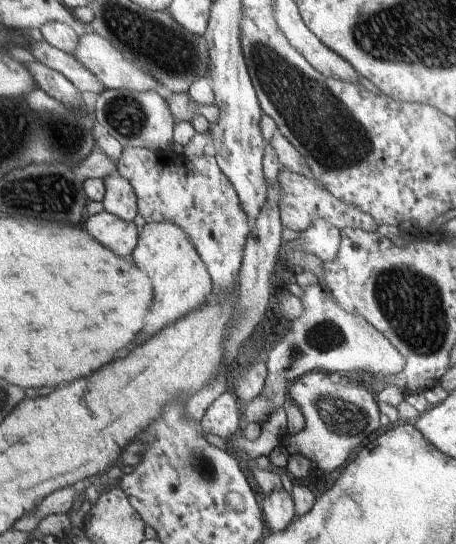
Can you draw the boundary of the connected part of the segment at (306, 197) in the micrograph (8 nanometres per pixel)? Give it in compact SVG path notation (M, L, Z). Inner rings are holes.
M282 168L279 179L280 189L282 190L280 213L284 228L305 232L313 224L313 221L322 218L341 231L346 228L360 228L367 232L377 232L377 229L379 229L378 222L369 213L366 213L357 205L335 197L319 182L316 183L315 177L305 176Z

